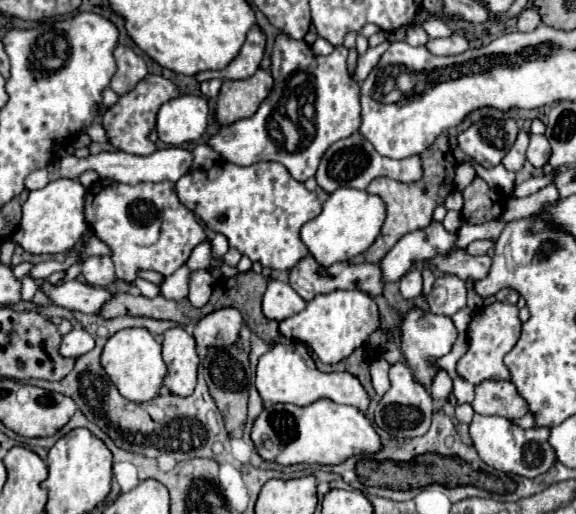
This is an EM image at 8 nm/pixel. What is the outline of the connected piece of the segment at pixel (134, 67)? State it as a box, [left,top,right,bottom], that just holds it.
[110,46,148,96]

